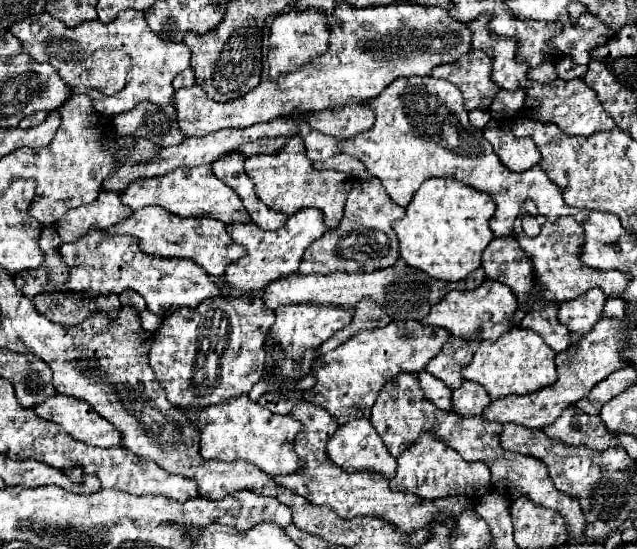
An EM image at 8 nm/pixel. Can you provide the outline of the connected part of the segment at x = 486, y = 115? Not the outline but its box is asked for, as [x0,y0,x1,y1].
[470,109,490,129]

